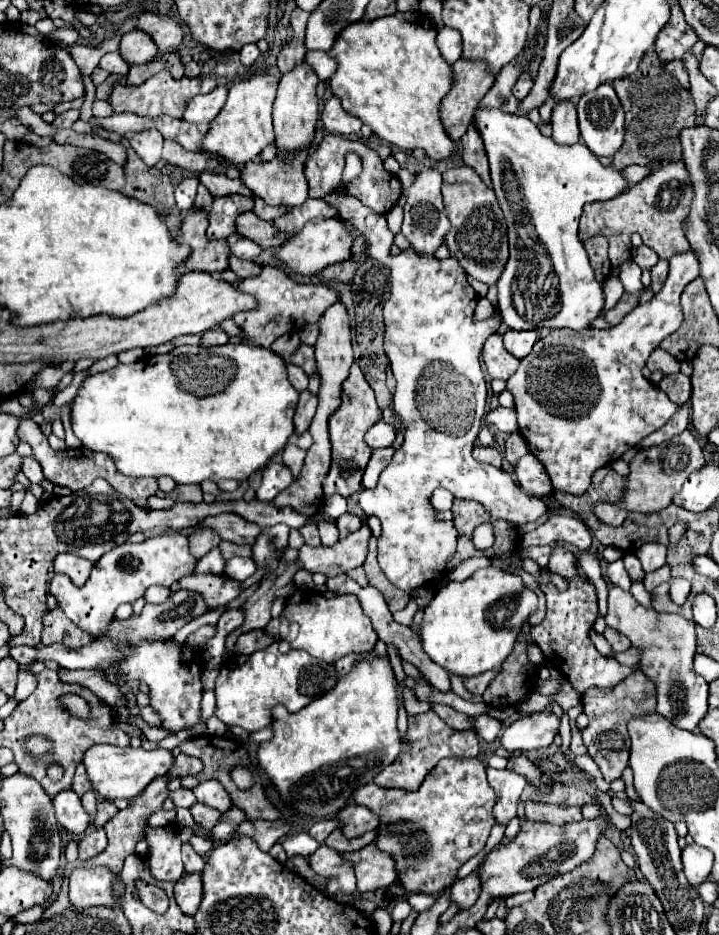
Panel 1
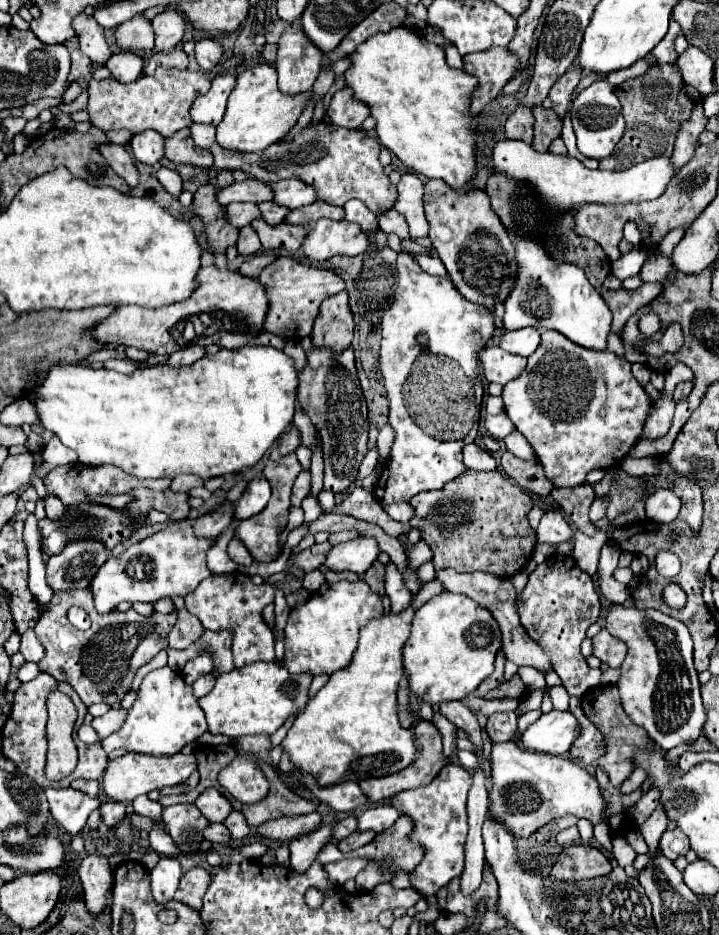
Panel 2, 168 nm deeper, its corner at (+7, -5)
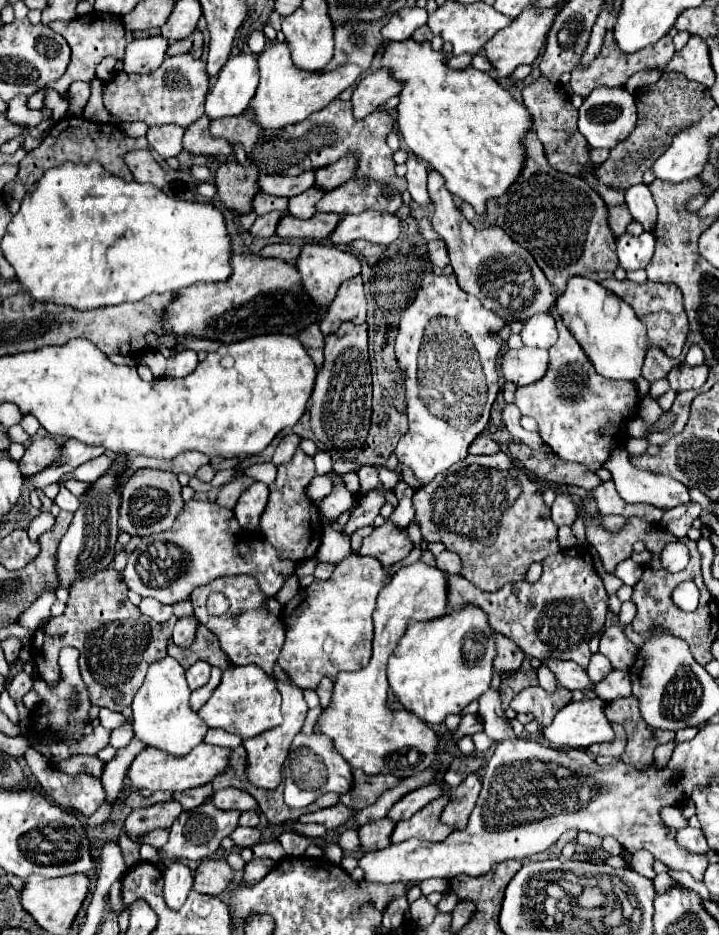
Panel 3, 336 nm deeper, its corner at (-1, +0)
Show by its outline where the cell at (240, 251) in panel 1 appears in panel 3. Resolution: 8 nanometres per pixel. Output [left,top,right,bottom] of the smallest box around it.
[250,211,286,239]

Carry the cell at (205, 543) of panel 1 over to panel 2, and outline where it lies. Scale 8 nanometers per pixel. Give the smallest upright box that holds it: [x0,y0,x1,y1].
[194,504,232,540]

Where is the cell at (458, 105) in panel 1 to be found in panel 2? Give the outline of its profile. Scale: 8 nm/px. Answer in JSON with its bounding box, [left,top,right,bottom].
[464,48,516,114]

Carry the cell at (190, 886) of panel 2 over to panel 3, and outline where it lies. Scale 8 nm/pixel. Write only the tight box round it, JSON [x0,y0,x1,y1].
[194,859,234,895]

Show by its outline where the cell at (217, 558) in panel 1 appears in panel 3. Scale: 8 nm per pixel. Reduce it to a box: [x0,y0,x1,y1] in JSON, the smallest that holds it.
[234,483,268,531]

